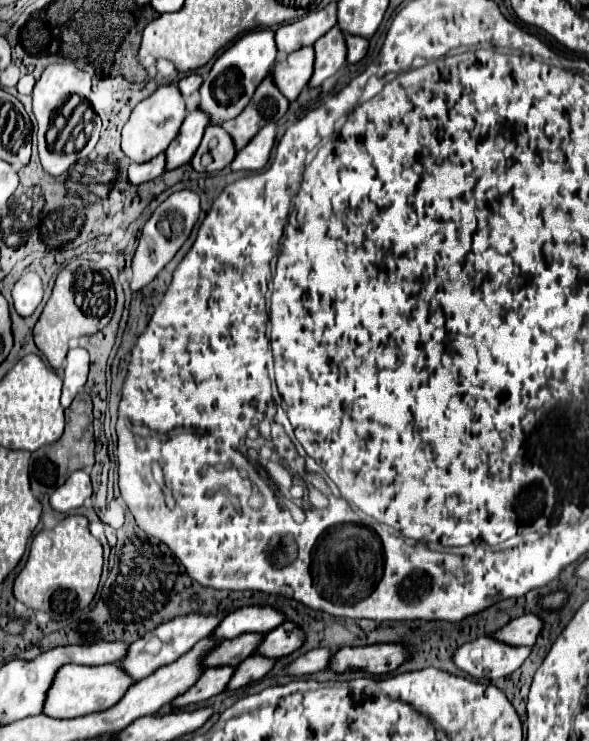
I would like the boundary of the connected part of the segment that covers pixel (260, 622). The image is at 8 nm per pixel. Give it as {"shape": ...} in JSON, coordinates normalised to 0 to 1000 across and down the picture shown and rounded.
{"shape":[[[421,818],[421,821],[407,821],[407,823],[397,823],[387,831],[380,831],[380,837],[367,845],[360,858],[370,866],[377,866],[377,864],[404,861],[418,853],[455,856],[462,848],[475,845],[479,839],[482,839],[482,831],[458,818],[448,818],[448,821]]]}

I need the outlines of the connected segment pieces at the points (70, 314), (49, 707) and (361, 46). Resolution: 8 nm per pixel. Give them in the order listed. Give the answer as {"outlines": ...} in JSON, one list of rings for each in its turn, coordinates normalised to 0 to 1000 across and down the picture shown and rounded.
{"outlines":[[[[109,362],[98,375],[95,375],[95,383],[92,383],[92,391],[88,391],[88,399],[85,405],[78,408],[61,440],[58,440],[58,462],[65,467],[65,472],[81,483],[85,494],[92,499],[98,499],[112,483],[112,475],[115,475],[115,462],[122,456],[136,456],[136,453],[146,453],[146,451],[163,451],[166,445],[173,445],[180,437],[183,437],[187,426],[177,424],[170,432],[163,426],[153,426],[153,424],[143,424],[136,418],[136,413],[129,413],[126,408],[126,370]]],[[[109,896],[95,907],[88,926],[78,934],[71,964],[85,969],[129,969],[129,966],[146,966],[153,961],[180,958],[207,942],[217,926],[224,926],[224,915],[217,915],[217,910],[197,901],[197,896],[177,896],[177,899]]],[[[587,49],[587,65],[591,65],[591,76],[587,76],[587,81],[591,81],[594,86],[611,84],[611,81],[621,76],[625,54],[615,51],[615,49]]]]}

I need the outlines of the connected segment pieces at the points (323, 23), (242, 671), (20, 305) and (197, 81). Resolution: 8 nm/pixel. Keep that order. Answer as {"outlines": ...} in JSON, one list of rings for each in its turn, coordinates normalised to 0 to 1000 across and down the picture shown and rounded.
{"outlines":[[[[570,5],[530,16],[496,32],[479,32],[469,40],[469,62],[475,70],[492,73],[516,62],[530,62],[543,49],[550,49],[570,32]]],[[[424,885],[424,888],[411,891],[397,901],[397,910],[394,910],[384,931],[401,931],[407,926],[418,926],[421,920],[441,918],[452,907],[458,907],[462,899],[465,899],[465,891],[448,891],[448,885]]],[[[58,367],[37,370],[37,375],[20,389],[20,405],[27,421],[44,429],[51,426],[71,405],[71,378]]],[[[319,100],[319,103],[312,103],[312,105],[302,111],[302,119],[306,119],[306,127],[309,127],[312,132],[319,132],[326,124],[333,124],[333,121],[340,119],[340,113],[343,113],[343,105],[340,105],[336,100]]]]}

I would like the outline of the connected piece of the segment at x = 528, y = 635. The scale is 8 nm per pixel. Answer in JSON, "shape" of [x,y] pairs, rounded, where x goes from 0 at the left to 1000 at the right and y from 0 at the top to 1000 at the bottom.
{"shape":[[[893,829],[893,831],[873,834],[866,842],[832,856],[832,861],[856,866],[862,872],[907,872],[917,848],[920,848],[920,837],[907,829]]]}

